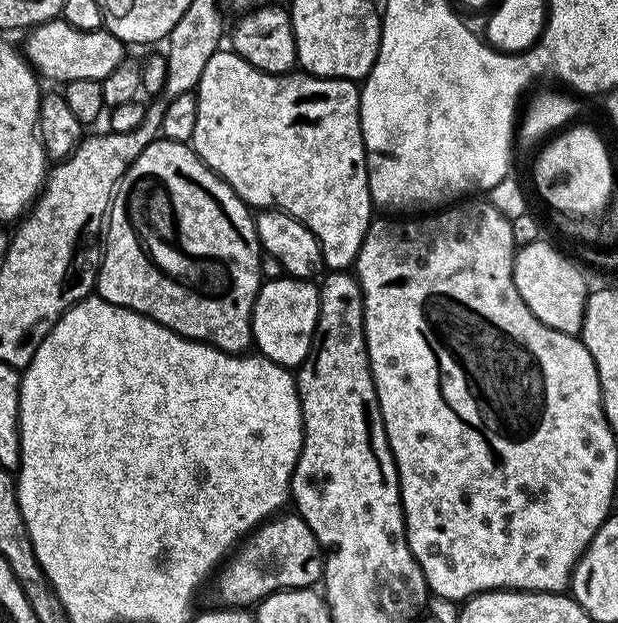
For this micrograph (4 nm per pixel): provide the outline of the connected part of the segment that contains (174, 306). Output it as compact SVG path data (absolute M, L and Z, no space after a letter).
M164 138L151 141L135 158L135 162L125 171L113 193L113 202L109 205L107 213L107 231L103 236L103 255L97 270L96 295L102 296L107 302L115 306L123 306L175 330L189 340L202 340L205 344L215 346L224 352L246 351L245 347L253 344L253 303L263 283L261 275L261 253L263 249L257 240L257 225L254 213L244 200L238 198L230 184L225 183L216 172L197 157L189 144L171 142Z

